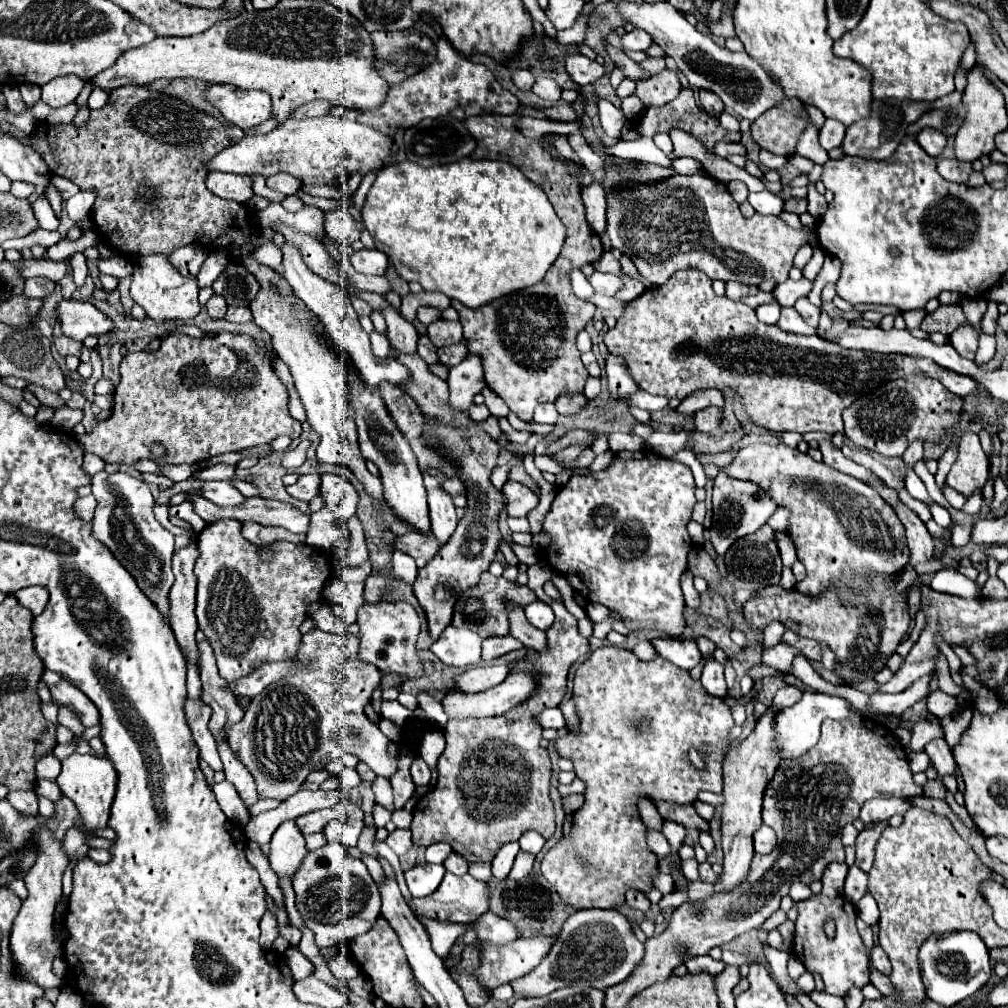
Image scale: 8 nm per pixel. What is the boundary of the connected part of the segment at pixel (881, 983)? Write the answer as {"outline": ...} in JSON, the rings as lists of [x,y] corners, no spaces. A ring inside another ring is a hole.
{"outline":[[[877,971],[871,973],[871,983],[873,983],[883,995],[891,995],[891,993],[895,993],[895,987],[893,987],[893,983],[889,981],[889,977],[885,977],[885,975],[877,973]]]}

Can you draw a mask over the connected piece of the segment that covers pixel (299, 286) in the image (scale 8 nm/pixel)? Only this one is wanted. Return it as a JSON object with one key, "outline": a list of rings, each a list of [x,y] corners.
{"outline":[[[285,241],[281,245],[281,251],[283,251],[283,277],[285,281],[293,287],[295,295],[299,299],[305,301],[305,305],[323,321],[323,325],[327,327],[329,335],[335,339],[335,343],[349,355],[351,359],[351,365],[355,367],[355,371],[359,373],[359,377],[363,379],[365,387],[371,387],[371,385],[379,385],[381,381],[389,381],[389,383],[405,383],[409,379],[409,371],[405,365],[401,365],[397,359],[383,359],[383,361],[377,361],[371,353],[371,343],[369,343],[369,337],[367,333],[361,329],[359,325],[359,319],[357,319],[357,313],[355,309],[351,307],[351,313],[345,313],[345,305],[347,305],[347,295],[333,283],[313,275],[309,271],[309,267],[305,267],[303,259],[301,259],[301,251],[299,247],[291,245],[289,241]]]}

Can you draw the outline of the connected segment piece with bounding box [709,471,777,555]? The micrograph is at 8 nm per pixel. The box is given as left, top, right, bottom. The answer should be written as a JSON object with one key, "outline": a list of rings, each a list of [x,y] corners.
{"outline":[[[719,471],[713,487],[713,523],[709,527],[709,541],[713,543],[717,555],[725,555],[731,543],[735,543],[739,537],[757,531],[757,527],[765,525],[765,521],[775,509],[777,505],[757,485],[733,479],[725,475],[725,471]]]}

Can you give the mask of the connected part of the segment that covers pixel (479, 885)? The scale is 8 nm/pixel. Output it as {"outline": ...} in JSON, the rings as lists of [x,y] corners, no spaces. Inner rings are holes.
{"outline":[[[445,873],[441,887],[437,887],[437,891],[429,897],[421,897],[415,899],[411,897],[407,901],[407,905],[411,907],[411,911],[423,919],[435,919],[435,921],[449,921],[449,923],[473,923],[477,921],[487,909],[489,909],[489,889],[485,881],[477,881],[473,879],[469,873],[467,875],[453,875],[453,873]]]}

